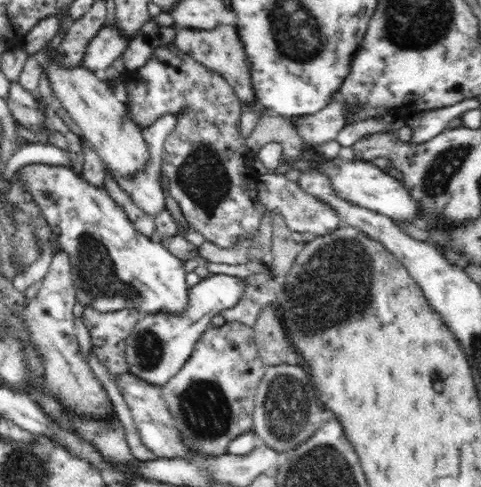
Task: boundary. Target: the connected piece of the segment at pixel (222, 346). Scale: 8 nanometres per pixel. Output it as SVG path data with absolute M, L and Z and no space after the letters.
M232 321L224 326L205 330L196 342L190 358L180 368L180 372L161 387L161 394L174 417L180 437L184 439L184 445L206 457L226 454L230 440L253 428L255 397L266 374L266 368L258 355L253 328L250 326Z

